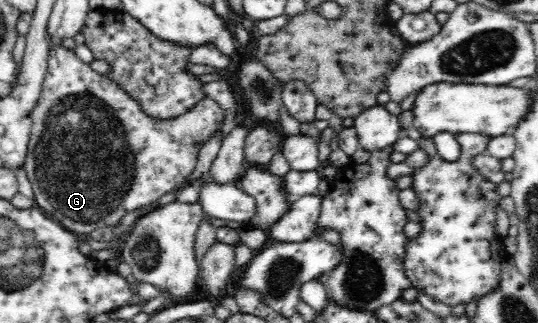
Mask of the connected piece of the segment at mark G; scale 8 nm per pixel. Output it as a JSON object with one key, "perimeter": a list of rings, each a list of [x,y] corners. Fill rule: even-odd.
{"perimeter":[[[61,40],[55,42],[55,46],[49,48],[49,57],[47,62],[48,68],[44,75],[42,92],[37,100],[34,112],[32,112],[32,130],[30,133],[29,150],[27,153],[26,163],[23,168],[26,170],[27,179],[30,180],[32,189],[34,190],[35,202],[46,210],[48,214],[52,214],[59,224],[65,229],[77,234],[89,234],[96,228],[103,226],[115,225],[124,218],[128,212],[134,212],[138,208],[150,206],[152,202],[160,199],[165,194],[177,190],[181,184],[184,184],[190,175],[194,172],[194,168],[198,164],[198,155],[201,147],[214,136],[214,132],[220,131],[227,112],[213,98],[206,97],[204,100],[196,103],[192,110],[188,110],[186,114],[177,116],[172,120],[157,120],[145,114],[140,107],[140,103],[134,97],[126,93],[114,79],[108,77],[108,74],[99,74],[90,67],[90,63],[84,63],[72,49],[62,46]]]}

